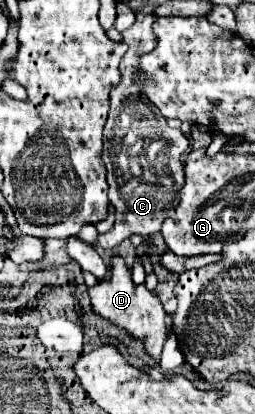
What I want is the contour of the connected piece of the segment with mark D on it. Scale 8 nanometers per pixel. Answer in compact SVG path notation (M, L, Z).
M119 254L111 256L111 278L97 280L97 284L89 288L89 296L91 296L91 306L99 316L125 328L135 338L141 338L149 354L153 354L153 358L159 360L163 342L167 338L167 312L163 310L161 300L151 290L147 290L145 284L135 284L131 280L131 270L125 264L123 256Z

